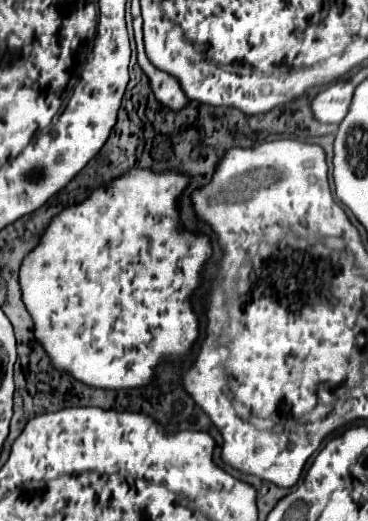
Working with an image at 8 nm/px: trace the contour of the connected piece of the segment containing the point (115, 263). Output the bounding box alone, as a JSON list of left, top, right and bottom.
[20,169,210,389]

